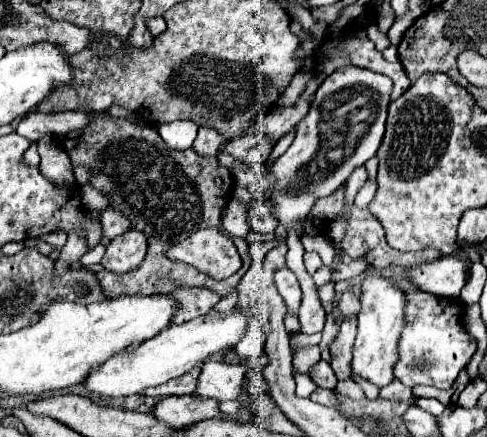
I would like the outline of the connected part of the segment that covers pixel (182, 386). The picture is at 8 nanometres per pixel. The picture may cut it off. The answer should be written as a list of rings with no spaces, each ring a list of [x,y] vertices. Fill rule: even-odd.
[[[198,367],[194,371],[190,371],[188,375],[182,375],[182,377],[176,377],[164,385],[158,385],[158,387],[150,387],[146,391],[140,391],[140,395],[144,397],[168,397],[168,395],[190,395],[194,393],[194,387],[196,387],[196,379],[198,379]]]

